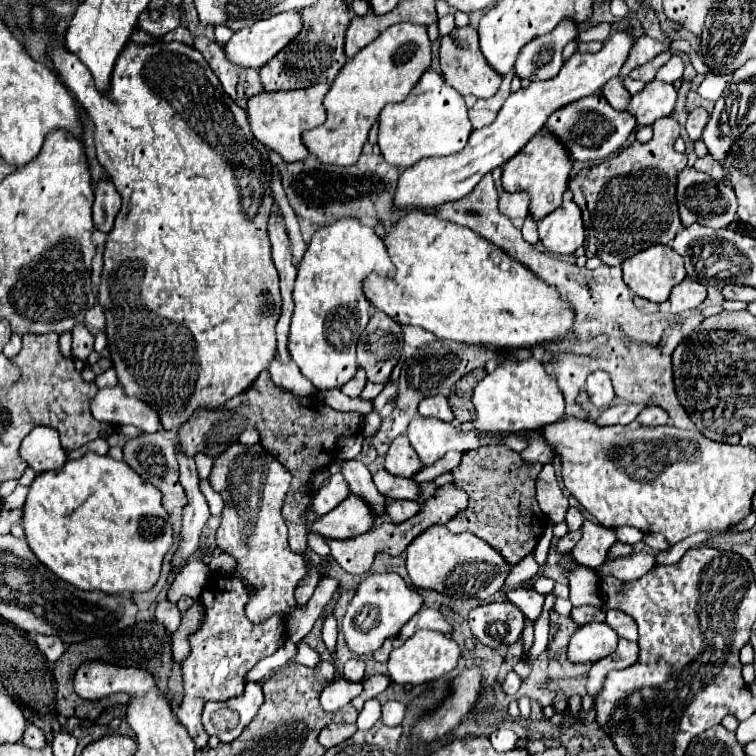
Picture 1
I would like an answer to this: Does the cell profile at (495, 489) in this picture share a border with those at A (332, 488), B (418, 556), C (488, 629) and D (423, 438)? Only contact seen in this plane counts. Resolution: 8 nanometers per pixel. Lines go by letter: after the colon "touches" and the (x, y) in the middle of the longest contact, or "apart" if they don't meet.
A: apart
B: touches (482, 540)
C: apart
D: touches (472, 449)

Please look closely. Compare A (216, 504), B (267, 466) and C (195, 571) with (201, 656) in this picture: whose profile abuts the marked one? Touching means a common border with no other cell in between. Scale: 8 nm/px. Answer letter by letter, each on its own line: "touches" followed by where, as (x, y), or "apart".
A: apart
B: touches (247, 602)
C: touches (206, 586)

